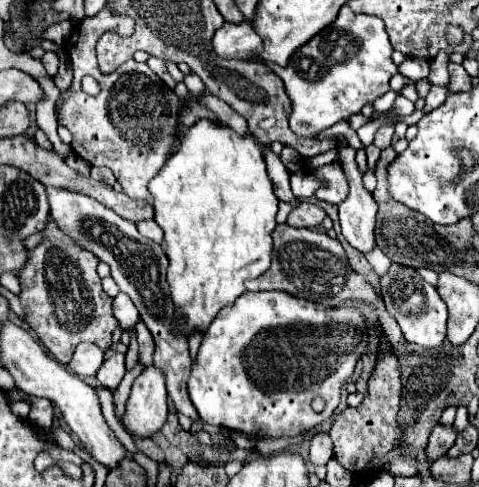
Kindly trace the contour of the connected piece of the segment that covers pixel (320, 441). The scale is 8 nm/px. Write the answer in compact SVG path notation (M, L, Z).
M319 433L311 439L309 447L309 461L313 465L327 465L327 461L333 457L333 441L327 433Z

